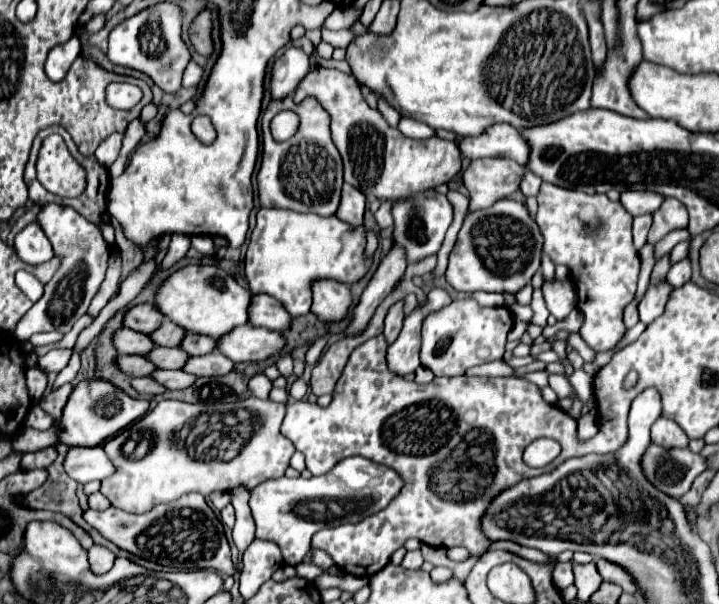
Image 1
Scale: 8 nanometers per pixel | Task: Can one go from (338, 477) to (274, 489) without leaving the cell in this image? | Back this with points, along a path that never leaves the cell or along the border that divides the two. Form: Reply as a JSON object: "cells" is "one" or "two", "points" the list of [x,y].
{"cells":"one","points":[[308,489]]}

